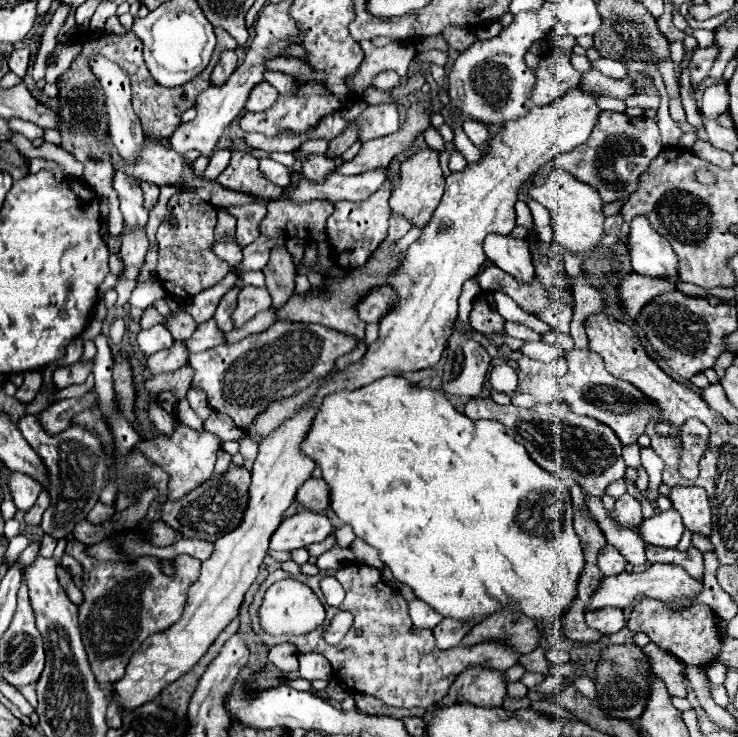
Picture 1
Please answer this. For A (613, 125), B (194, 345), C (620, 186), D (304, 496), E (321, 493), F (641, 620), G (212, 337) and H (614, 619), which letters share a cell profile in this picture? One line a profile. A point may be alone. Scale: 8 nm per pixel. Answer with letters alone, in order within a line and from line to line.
A C
B G
D E
F
H

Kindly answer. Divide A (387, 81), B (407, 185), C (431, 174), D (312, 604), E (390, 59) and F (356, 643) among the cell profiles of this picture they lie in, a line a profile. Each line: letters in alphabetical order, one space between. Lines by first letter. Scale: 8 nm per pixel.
A
B C
D
E
F

